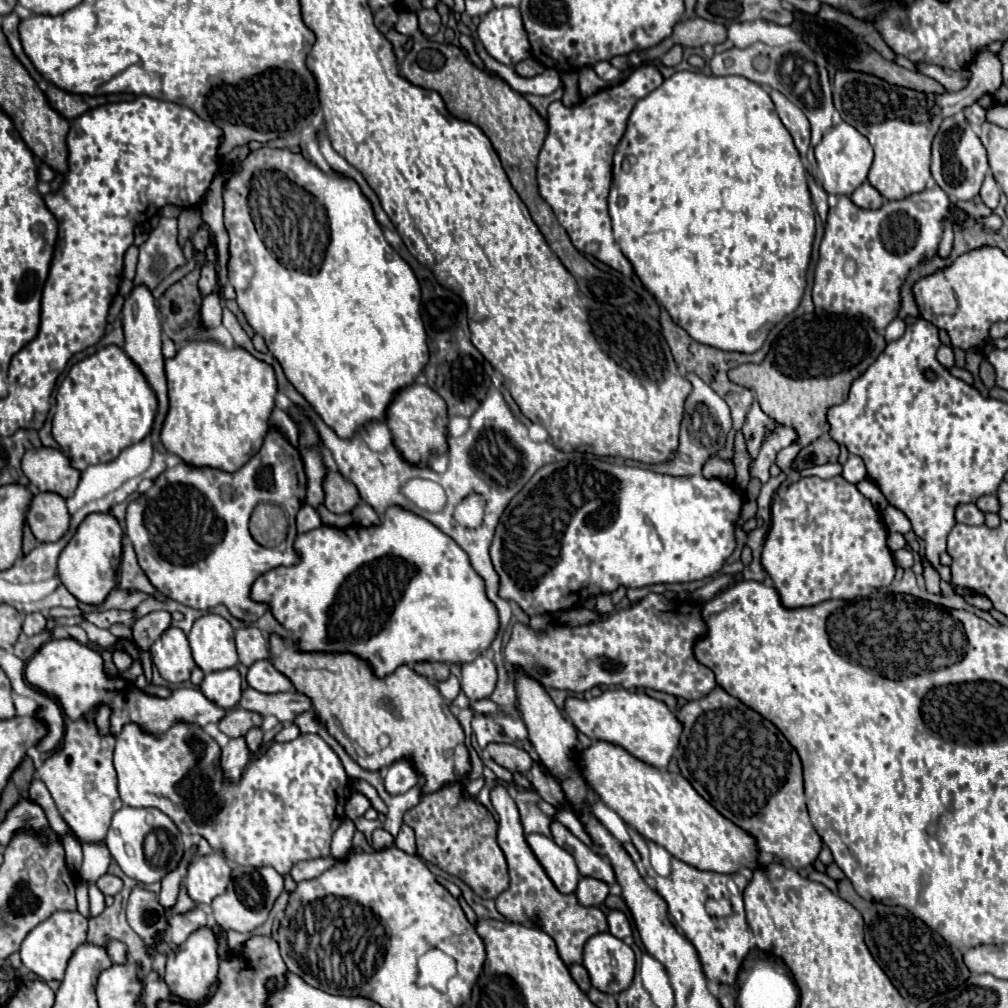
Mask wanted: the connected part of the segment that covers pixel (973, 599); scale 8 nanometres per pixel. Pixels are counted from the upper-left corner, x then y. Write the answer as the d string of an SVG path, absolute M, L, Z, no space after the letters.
M954 588L958 594L962 594L964 598L966 598L966 602L970 602L972 606L976 606L976 608L982 608L982 610L990 610L992 608L992 604L990 604L990 600L988 598L984 598L984 596L970 596L970 592L966 592L966 590L960 590L960 588Z

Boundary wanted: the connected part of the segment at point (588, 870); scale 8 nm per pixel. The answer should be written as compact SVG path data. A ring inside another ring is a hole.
M552 822L550 828L552 828L552 834L554 834L556 844L562 846L566 852L570 852L570 854L574 856L574 860L576 860L578 870L580 870L582 876L602 880L602 882L606 882L608 886L612 886L612 884L616 882L612 866L610 866L602 856L598 856L592 848L584 846L576 836L572 836L570 830L566 830L566 828L560 826L558 822Z

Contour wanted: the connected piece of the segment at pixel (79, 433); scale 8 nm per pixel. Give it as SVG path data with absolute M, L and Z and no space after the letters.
M118 346L98 350L94 356L72 366L56 394L52 436L68 454L72 468L86 470L92 464L112 462L130 444L142 442L158 410L156 396L142 372Z

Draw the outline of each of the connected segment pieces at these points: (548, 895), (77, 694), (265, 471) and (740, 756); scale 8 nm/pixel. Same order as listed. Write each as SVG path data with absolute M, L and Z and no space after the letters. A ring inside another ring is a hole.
M496 786L492 790L492 804L500 816L498 846L502 848L506 862L508 862L508 870L510 870L510 888L496 898L498 912L510 922L518 922L518 924L532 924L534 922L538 928L548 932L548 936L552 936L552 940L556 942L558 954L566 964L574 964L574 962L580 964L582 946L588 940L588 934L608 932L606 916L602 914L600 908L580 906L576 900L576 894L558 892L558 888L548 878L546 870L536 860L532 848L528 846L524 828L520 824L518 808L516 808L514 800L510 798L510 794L506 792L506 788Z
M64 638L64 640L50 640L46 642L28 662L26 662L26 670L24 670L24 676L28 680L30 686L34 686L36 690L52 696L60 706L62 706L62 712L66 714L66 718L70 720L92 720L100 706L108 706L112 710L110 714L110 734L112 736L118 736L122 732L122 728L126 724L138 724L144 732L150 732L154 736L162 736L166 734L172 726L184 722L184 724L194 724L194 726L206 726L210 722L220 722L220 718L226 714L222 708L216 708L216 704L212 704L210 700L204 698L204 694L200 690L194 690L194 688L176 688L172 690L172 694L168 698L158 698L158 696L152 696L152 694L146 694L144 690L140 690L134 682L122 678L122 676L108 676L104 672L104 660L100 656L98 650L94 650L92 646L86 646L86 644L80 644L78 640L74 638Z
M270 428L262 448L234 474L192 468L184 462L162 472L148 492L128 504L126 536L136 550L140 568L166 598L198 610L224 604L234 618L252 624L268 610L266 604L250 600L252 582L272 568L298 562L292 552L294 518L305 498L306 474L300 452L276 428ZM260 502L278 502L288 508L290 532L284 550L264 548L250 536L248 520Z
M716 686L710 694L700 700L686 702L678 712L676 718L682 722L682 736L678 746L678 768L680 774L692 784L692 788L714 808L732 820L736 826L744 828L758 840L758 848L762 852L774 854L782 862L804 868L812 864L822 848L822 840L810 824L804 800L804 786L802 786L802 764L790 742L782 736L782 732L758 712L742 704L738 698L724 692Z

